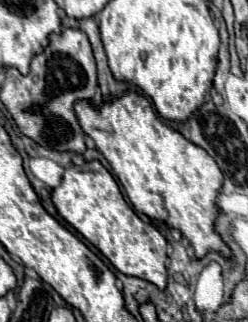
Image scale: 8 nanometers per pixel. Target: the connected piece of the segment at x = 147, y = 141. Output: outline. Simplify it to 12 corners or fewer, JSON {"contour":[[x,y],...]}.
{"contour":[[147,97],[77,101],[83,131],[135,211],[179,229],[197,259],[223,173]]}

